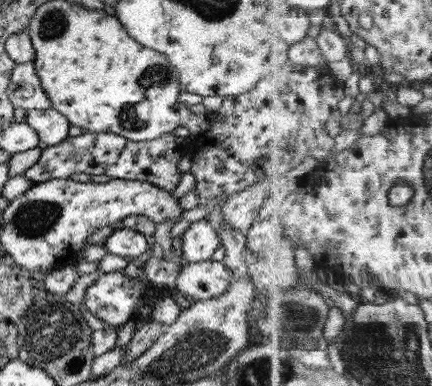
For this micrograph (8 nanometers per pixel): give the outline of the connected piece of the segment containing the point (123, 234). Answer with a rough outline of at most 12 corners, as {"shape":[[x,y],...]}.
{"shape":[[114,229],[102,245],[108,254],[135,258],[150,242],[134,229]]}

